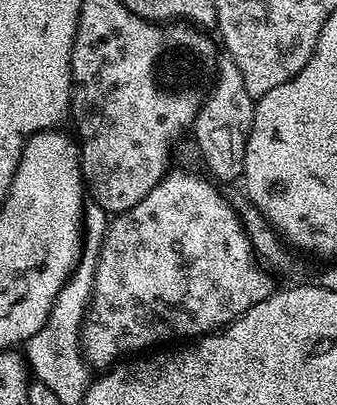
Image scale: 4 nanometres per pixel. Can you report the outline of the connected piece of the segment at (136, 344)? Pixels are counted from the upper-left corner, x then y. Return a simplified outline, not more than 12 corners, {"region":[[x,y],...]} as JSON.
{"region":[[175,171],[114,216],[82,327],[110,369],[277,290],[236,204]]}

